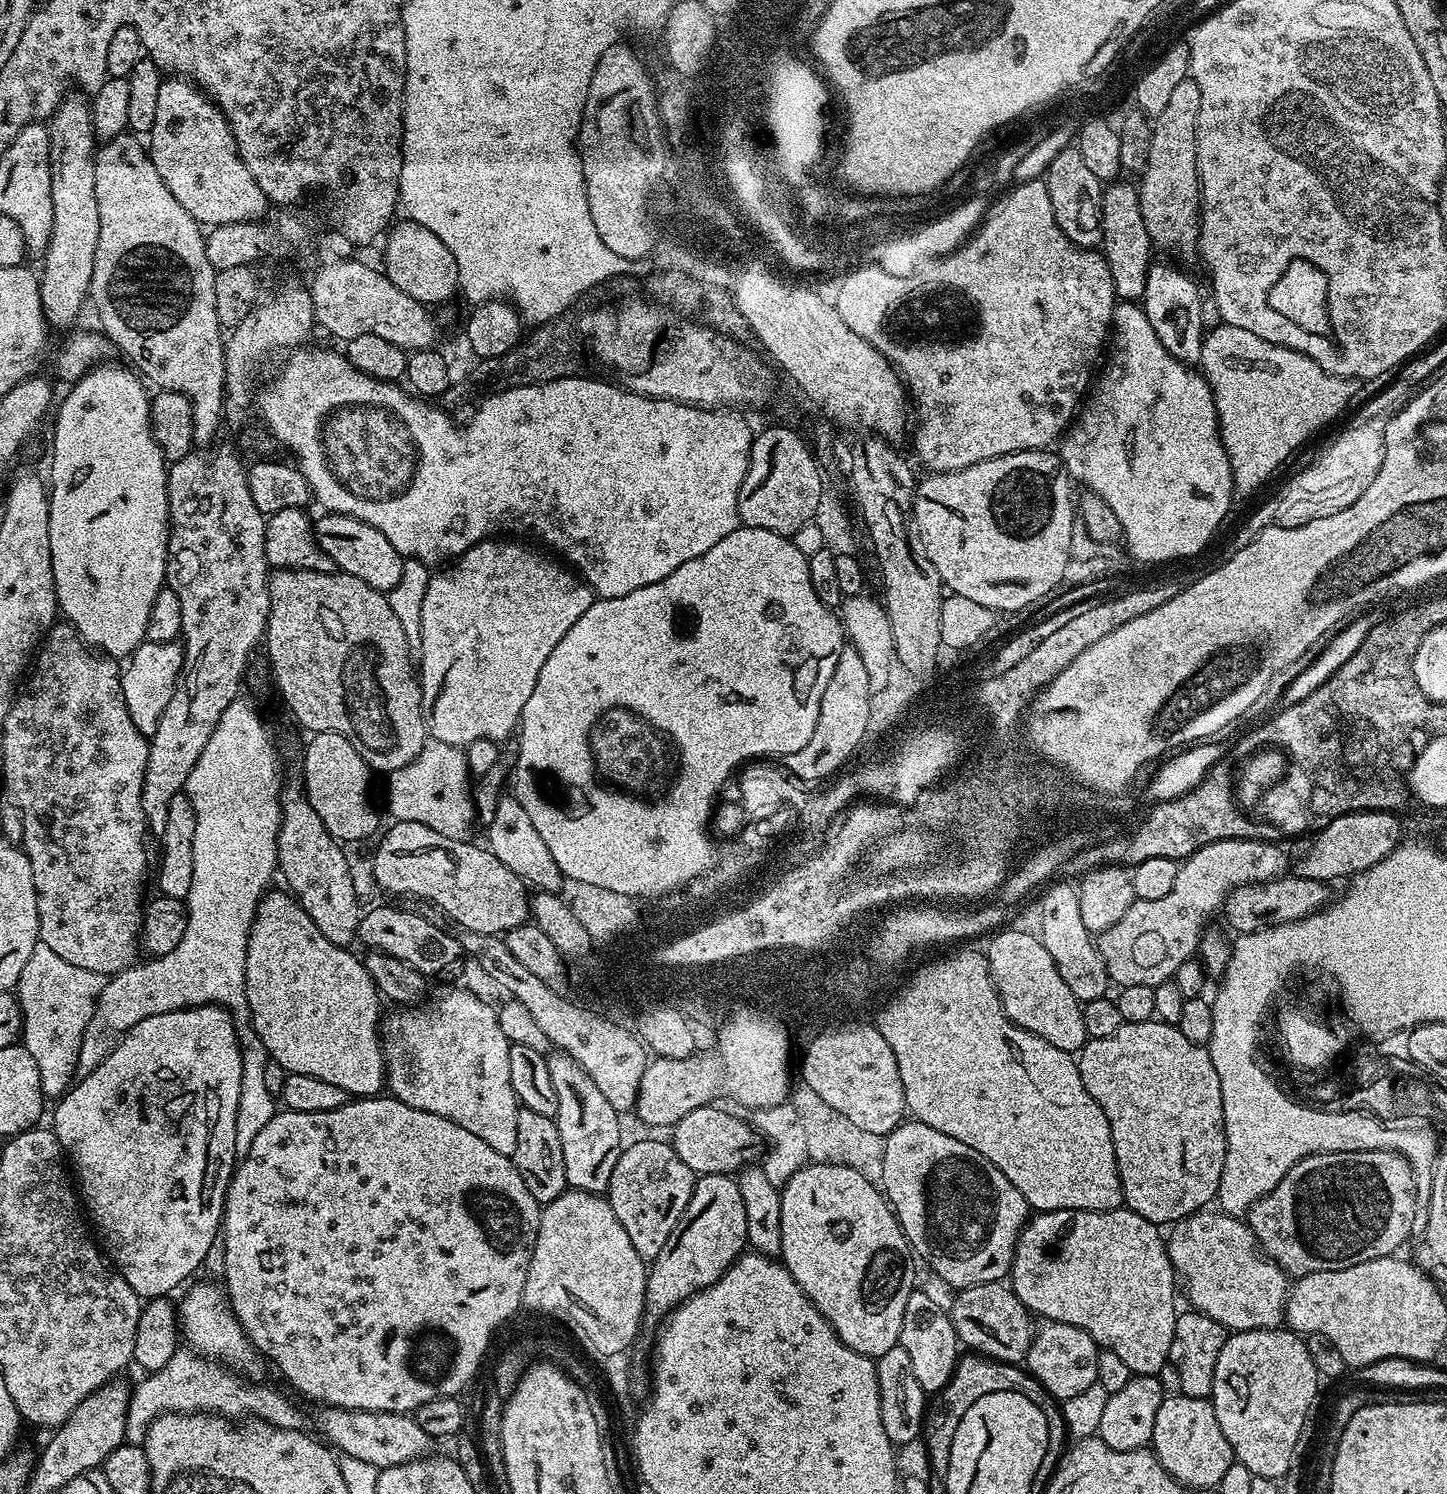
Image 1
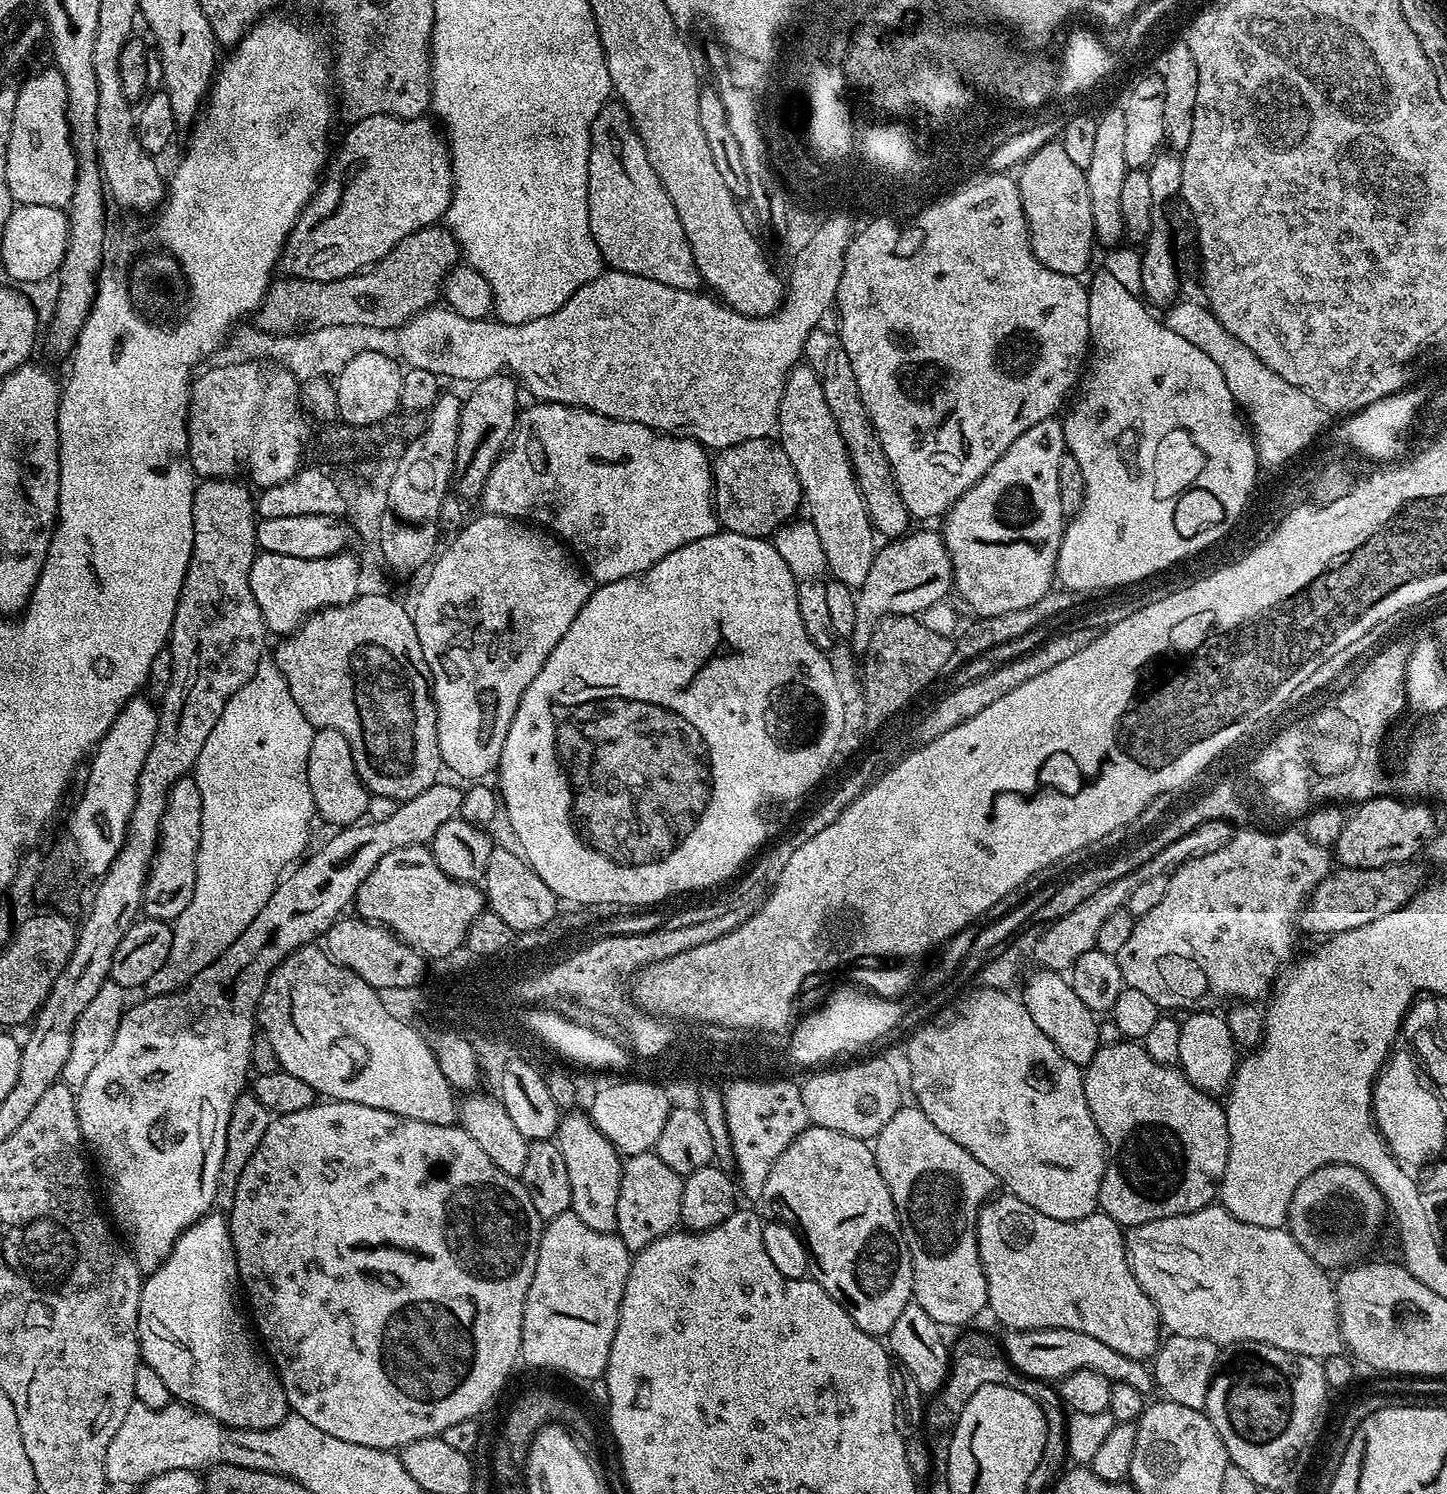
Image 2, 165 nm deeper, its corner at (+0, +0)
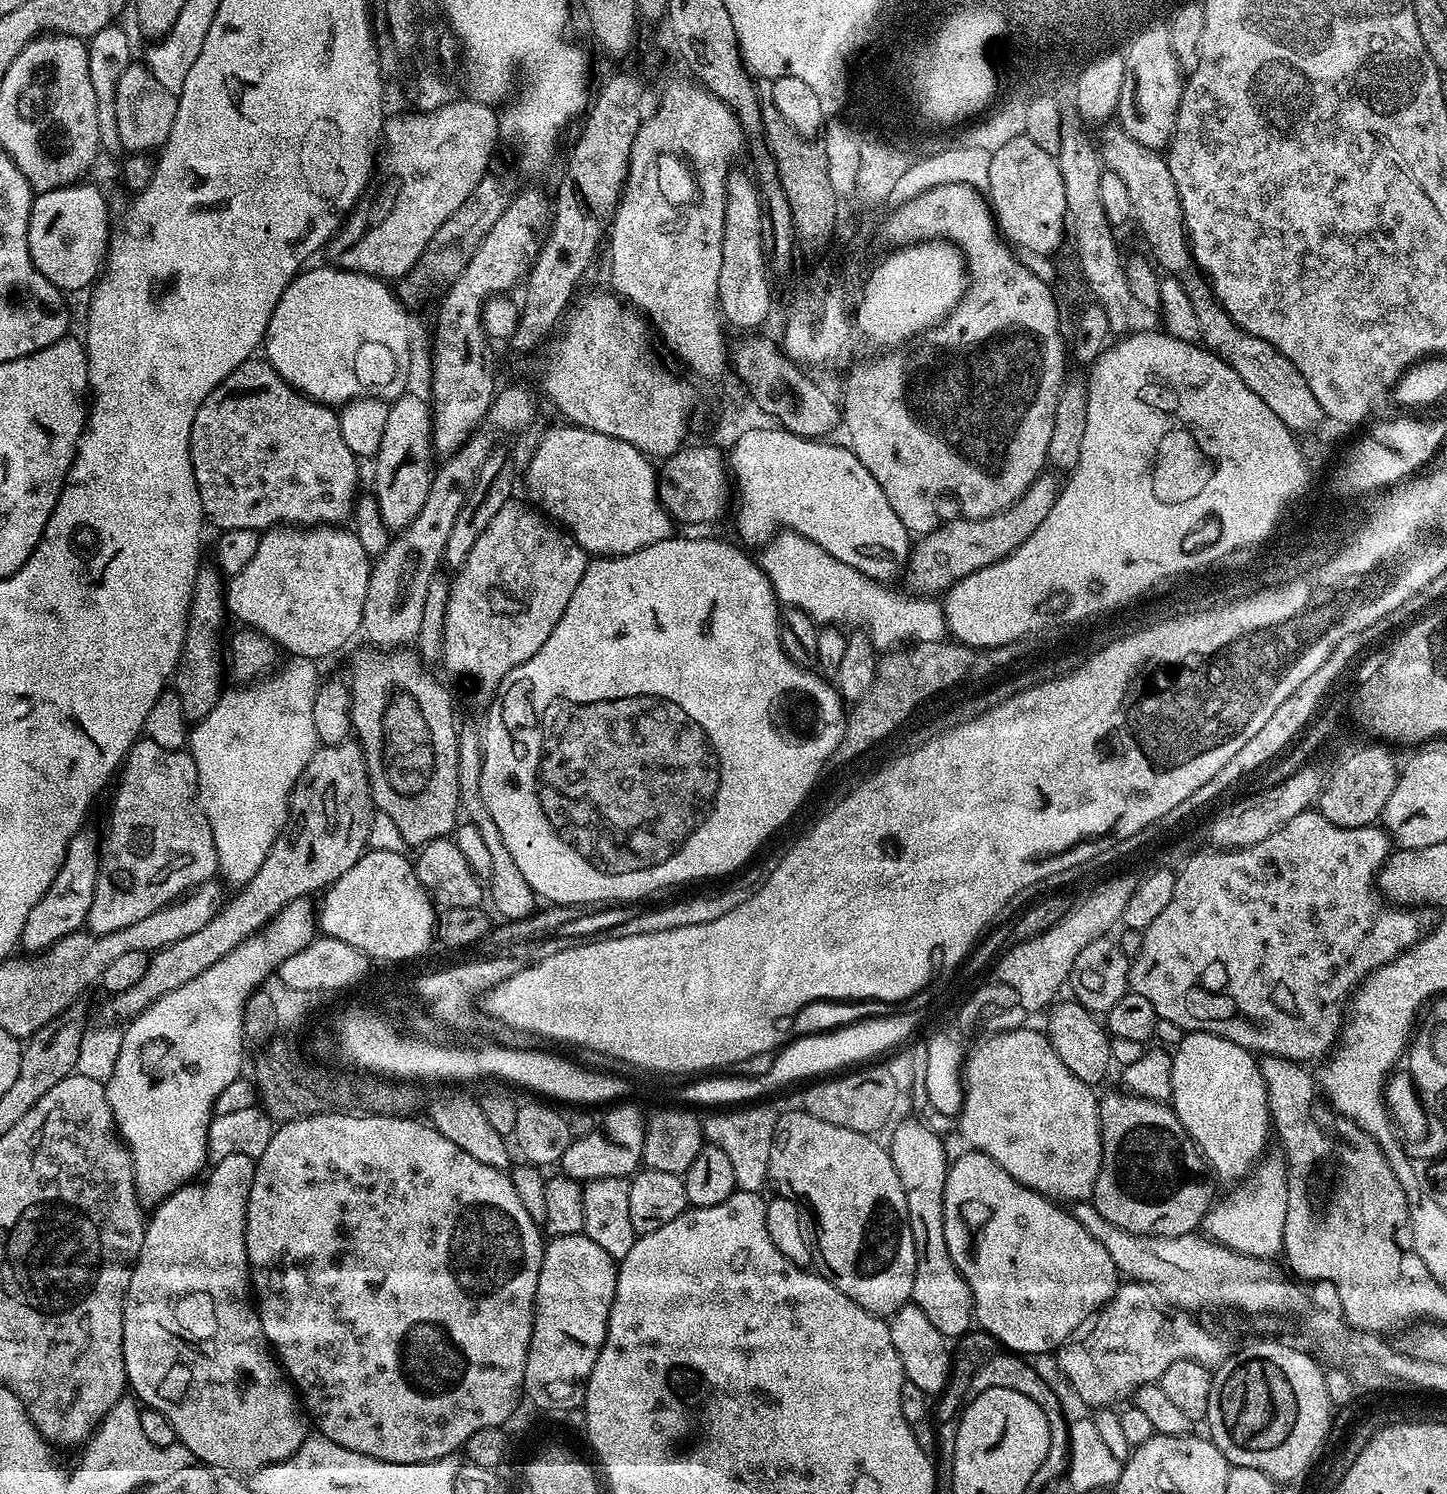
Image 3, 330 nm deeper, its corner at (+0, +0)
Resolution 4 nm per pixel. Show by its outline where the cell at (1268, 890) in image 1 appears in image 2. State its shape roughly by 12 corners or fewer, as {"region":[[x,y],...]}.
{"region":[[1416,862],[1337,867],[1302,928],[1337,936],[1394,914],[1426,877]]}

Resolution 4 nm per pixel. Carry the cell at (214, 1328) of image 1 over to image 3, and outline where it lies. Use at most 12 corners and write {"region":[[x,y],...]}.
{"region":[[255,1159],[155,1205],[127,1387],[201,1465],[306,1435],[248,1271]]}

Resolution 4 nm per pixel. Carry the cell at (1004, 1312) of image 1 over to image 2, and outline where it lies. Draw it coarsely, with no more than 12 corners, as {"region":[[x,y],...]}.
{"region":[[1065,1328],[1012,1330],[1009,1364],[1059,1382],[1089,1368],[1148,1394],[1145,1361]]}

